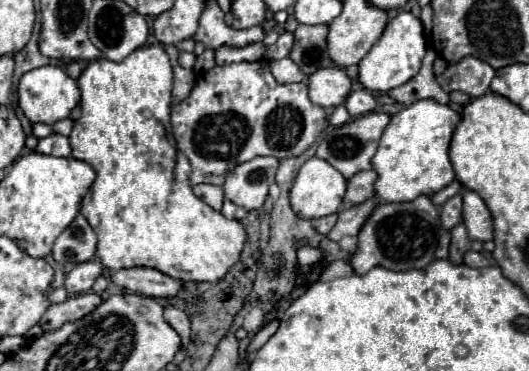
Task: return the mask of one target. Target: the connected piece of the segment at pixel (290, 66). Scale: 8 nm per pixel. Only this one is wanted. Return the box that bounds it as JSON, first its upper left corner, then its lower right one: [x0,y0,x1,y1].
[269,59,305,85]

